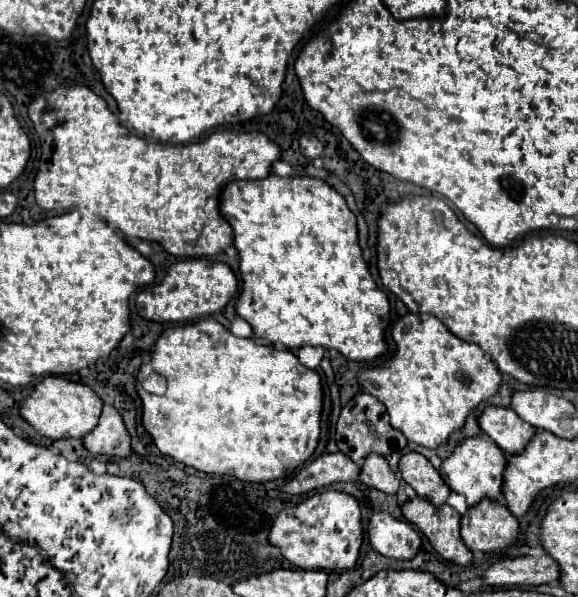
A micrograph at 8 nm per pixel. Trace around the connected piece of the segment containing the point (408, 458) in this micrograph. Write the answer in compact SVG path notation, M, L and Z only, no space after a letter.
M406 452L398 462L398 470L402 474L402 480L410 484L418 496L426 498L434 506L446 502L450 488L446 482L442 482L438 470L422 454Z

